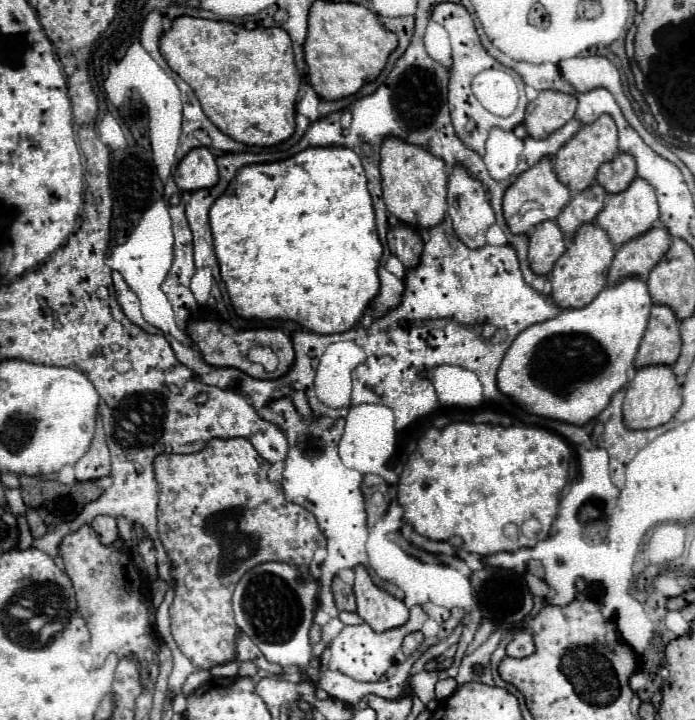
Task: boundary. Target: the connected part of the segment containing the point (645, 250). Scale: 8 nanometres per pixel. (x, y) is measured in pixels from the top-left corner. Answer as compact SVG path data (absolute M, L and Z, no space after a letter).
M651 227L647 233L621 245L611 263L607 283L617 283L625 275L641 275L641 279L647 279L653 265L669 249L669 241L671 235L665 227Z

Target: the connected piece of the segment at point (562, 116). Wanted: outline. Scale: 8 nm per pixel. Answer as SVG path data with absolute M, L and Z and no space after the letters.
M539 91L537 99L527 105L525 127L527 133L535 139L541 139L555 129L563 127L569 119L573 119L577 111L577 97L561 91Z

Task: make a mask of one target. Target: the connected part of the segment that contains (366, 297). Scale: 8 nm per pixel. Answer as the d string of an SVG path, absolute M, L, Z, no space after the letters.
M335 145L307 147L301 153L287 157L283 161L255 163L255 165L241 167L241 171L237 171L237 175L233 177L225 193L217 199L217 203L213 203L209 211L209 223L213 231L213 243L215 243L215 253L217 253L217 261L221 267L221 277L227 285L233 309L245 319L291 319L299 323L303 329L313 331L313 333L321 333L321 335L343 333L343 331L349 331L363 317L367 305L377 295L377 287L379 287L377 265L379 265L383 249L375 231L375 213L371 205L371 195L367 191L367 177L365 177L361 159L353 149L335 147Z

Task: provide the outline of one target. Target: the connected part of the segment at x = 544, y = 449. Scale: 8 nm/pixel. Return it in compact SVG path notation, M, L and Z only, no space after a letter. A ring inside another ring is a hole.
M449 423L443 429L431 427L417 443L417 449L409 457L399 485L397 499L405 511L405 521L409 521L417 533L427 539L447 541L453 535L463 539L463 549L477 553L481 557L517 551L523 547L535 547L539 539L547 539L551 525L557 519L559 499L567 483L567 467L571 459L571 447L559 435L532 425L489 425L489 423ZM527 519L537 519L541 523L539 539L529 539L521 533L521 525ZM507 525L517 525L519 535L511 539L505 535Z

